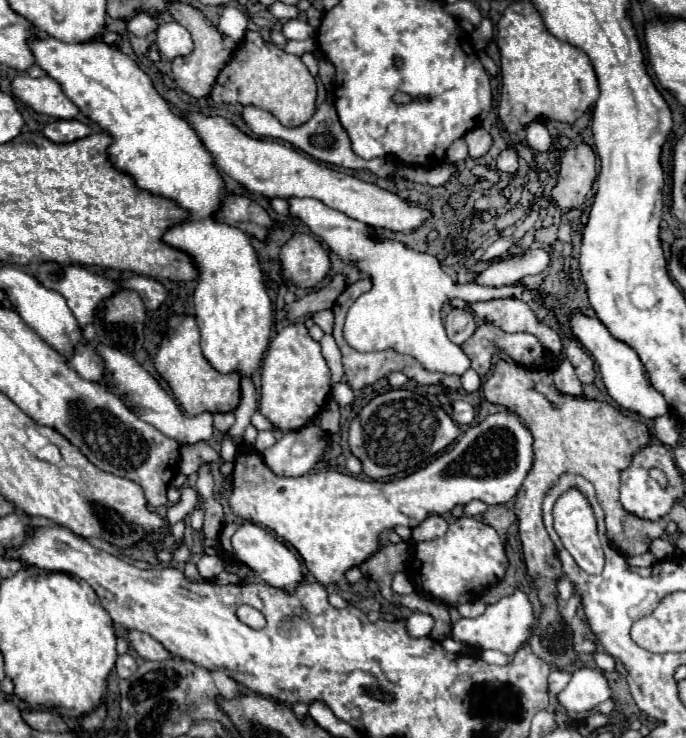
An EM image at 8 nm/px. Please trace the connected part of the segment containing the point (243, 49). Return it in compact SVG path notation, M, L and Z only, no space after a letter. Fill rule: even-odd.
M248 32L244 42L236 48L232 60L224 66L224 70L220 72L214 88L212 88L212 100L216 104L252 104L256 108L262 108L270 114L274 114L280 124L284 126L302 126L304 122L308 122L316 110L316 78L310 74L310 70L306 68L306 64L292 54L286 54L284 50L276 48L272 42L262 40L262 36L258 32Z

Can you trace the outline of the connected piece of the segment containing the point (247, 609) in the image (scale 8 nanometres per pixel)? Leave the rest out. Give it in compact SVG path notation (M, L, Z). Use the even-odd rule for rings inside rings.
M240 606L236 610L236 616L250 628L264 628L264 624L266 624L264 616L258 610L254 610L252 606Z

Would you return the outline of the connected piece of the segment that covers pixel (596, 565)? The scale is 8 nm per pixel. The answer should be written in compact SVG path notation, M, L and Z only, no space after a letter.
M574 486L568 488L564 494L558 496L552 516L554 516L554 530L558 532L564 548L572 554L576 564L588 574L600 574L604 568L604 552L602 552L602 544L596 532L596 518L586 494Z

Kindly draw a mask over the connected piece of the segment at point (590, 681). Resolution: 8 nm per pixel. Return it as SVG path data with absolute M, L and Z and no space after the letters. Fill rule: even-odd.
M580 668L572 674L568 686L560 692L558 700L566 710L586 712L614 696L614 690L602 670Z

